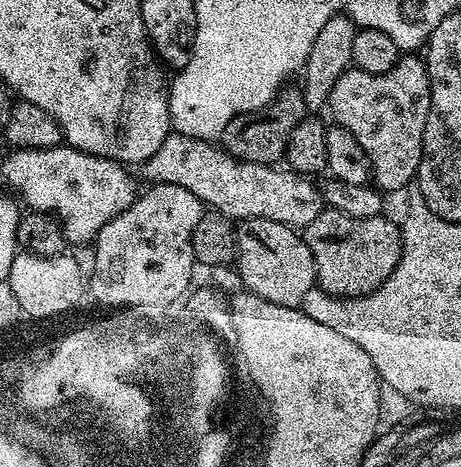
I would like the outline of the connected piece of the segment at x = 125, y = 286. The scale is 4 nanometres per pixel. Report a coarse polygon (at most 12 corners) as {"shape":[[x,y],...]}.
{"shape":[[154,183],[92,242],[88,293],[181,302],[203,203]]}

